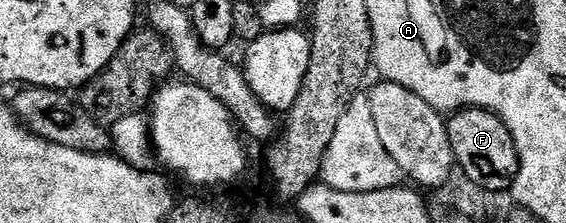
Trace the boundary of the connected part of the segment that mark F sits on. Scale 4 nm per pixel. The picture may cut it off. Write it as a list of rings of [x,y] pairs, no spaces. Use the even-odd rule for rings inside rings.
[[[467,108],[449,115],[446,132],[457,169],[483,192],[493,192],[518,175],[516,144],[504,123],[488,110]]]

